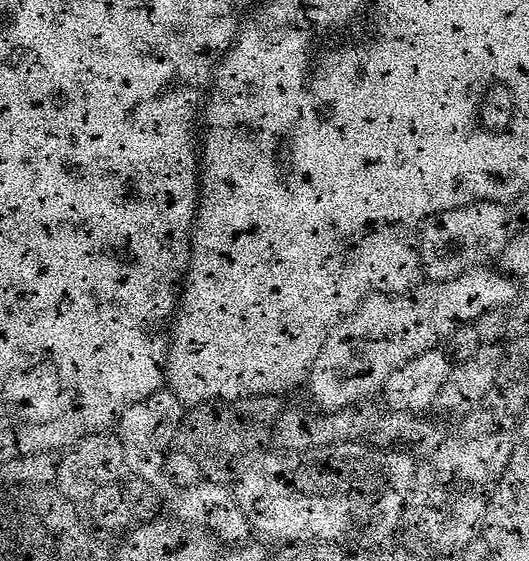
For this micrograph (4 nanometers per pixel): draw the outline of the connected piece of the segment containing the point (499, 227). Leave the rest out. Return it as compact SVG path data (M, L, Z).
M485 199L431 215L419 230L422 236L422 267L427 278L453 279L472 267L482 267L495 261L510 238L508 215L510 219L510 211L505 204Z

